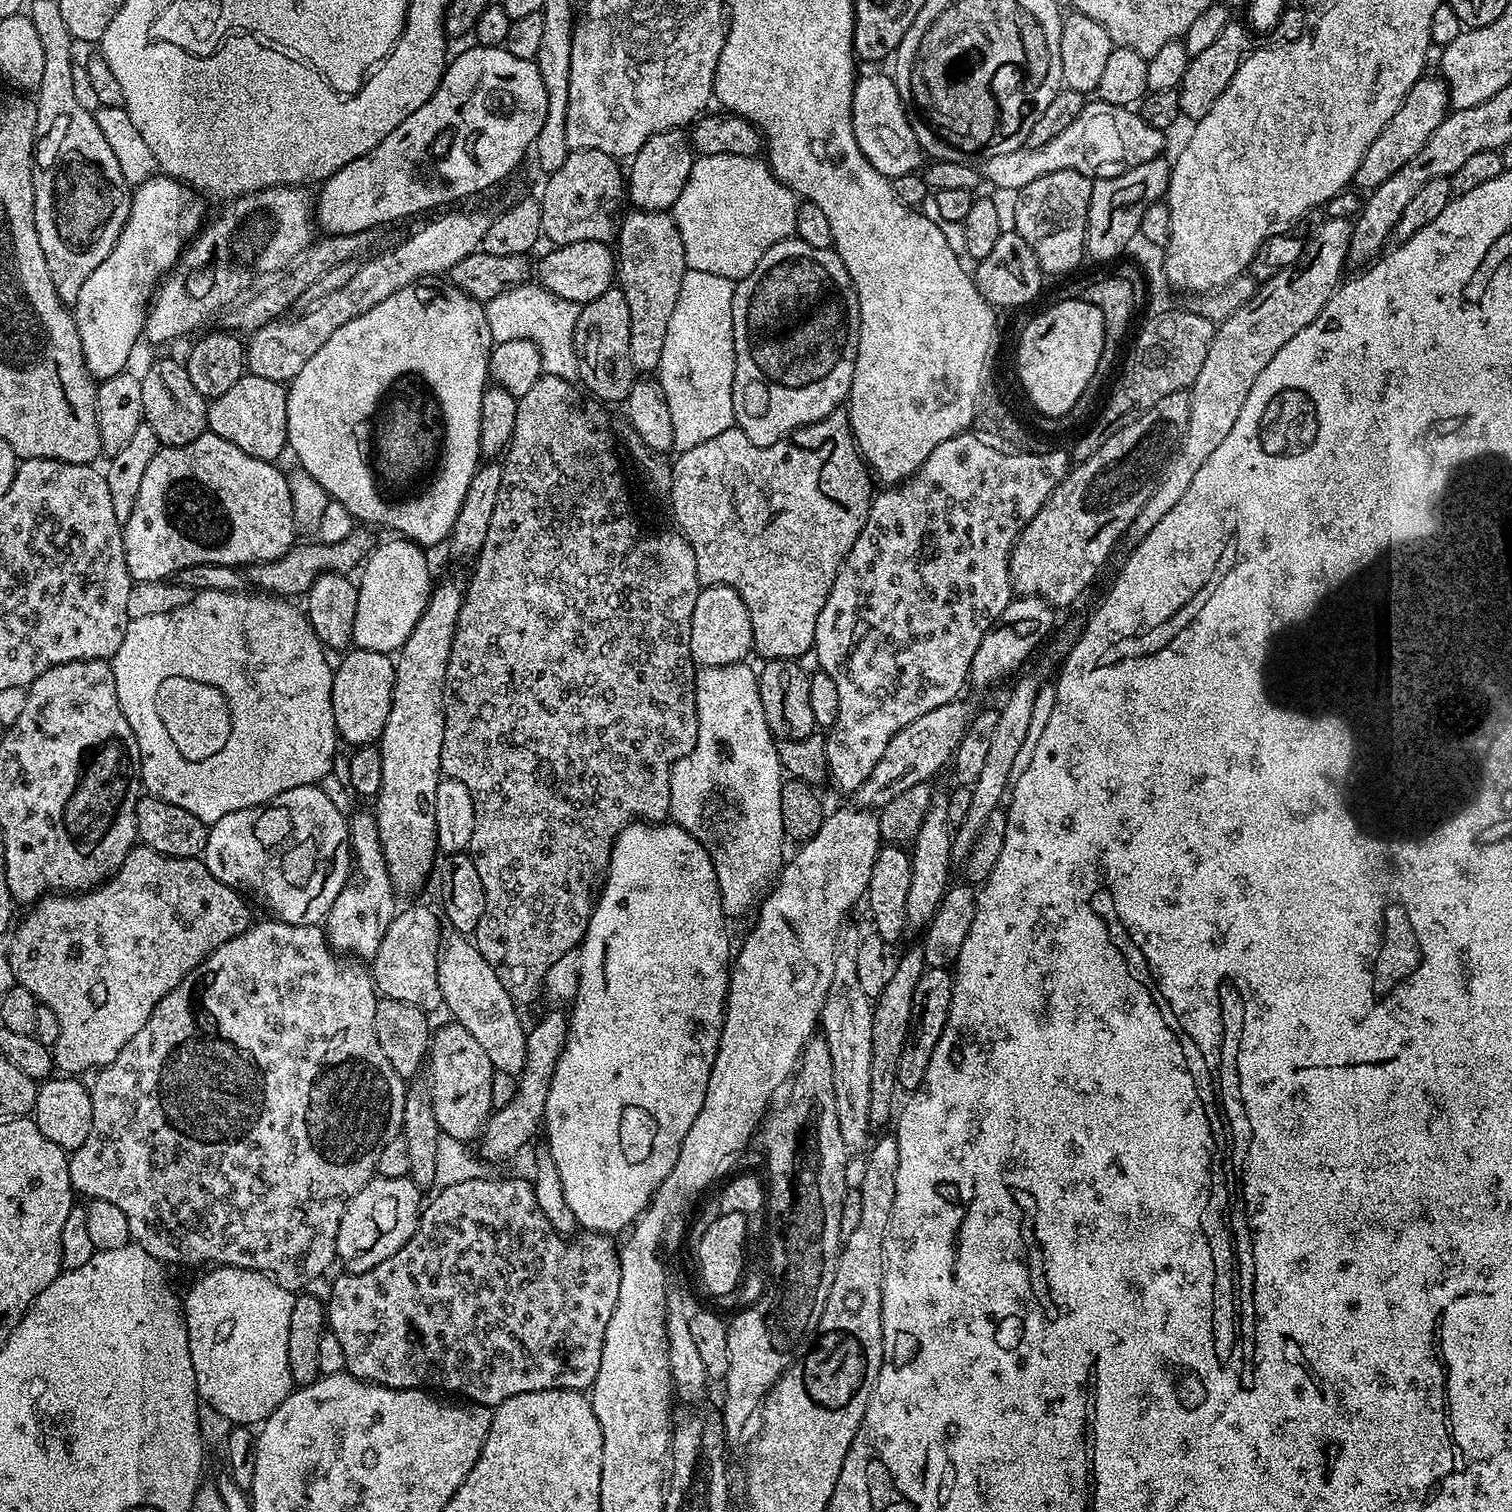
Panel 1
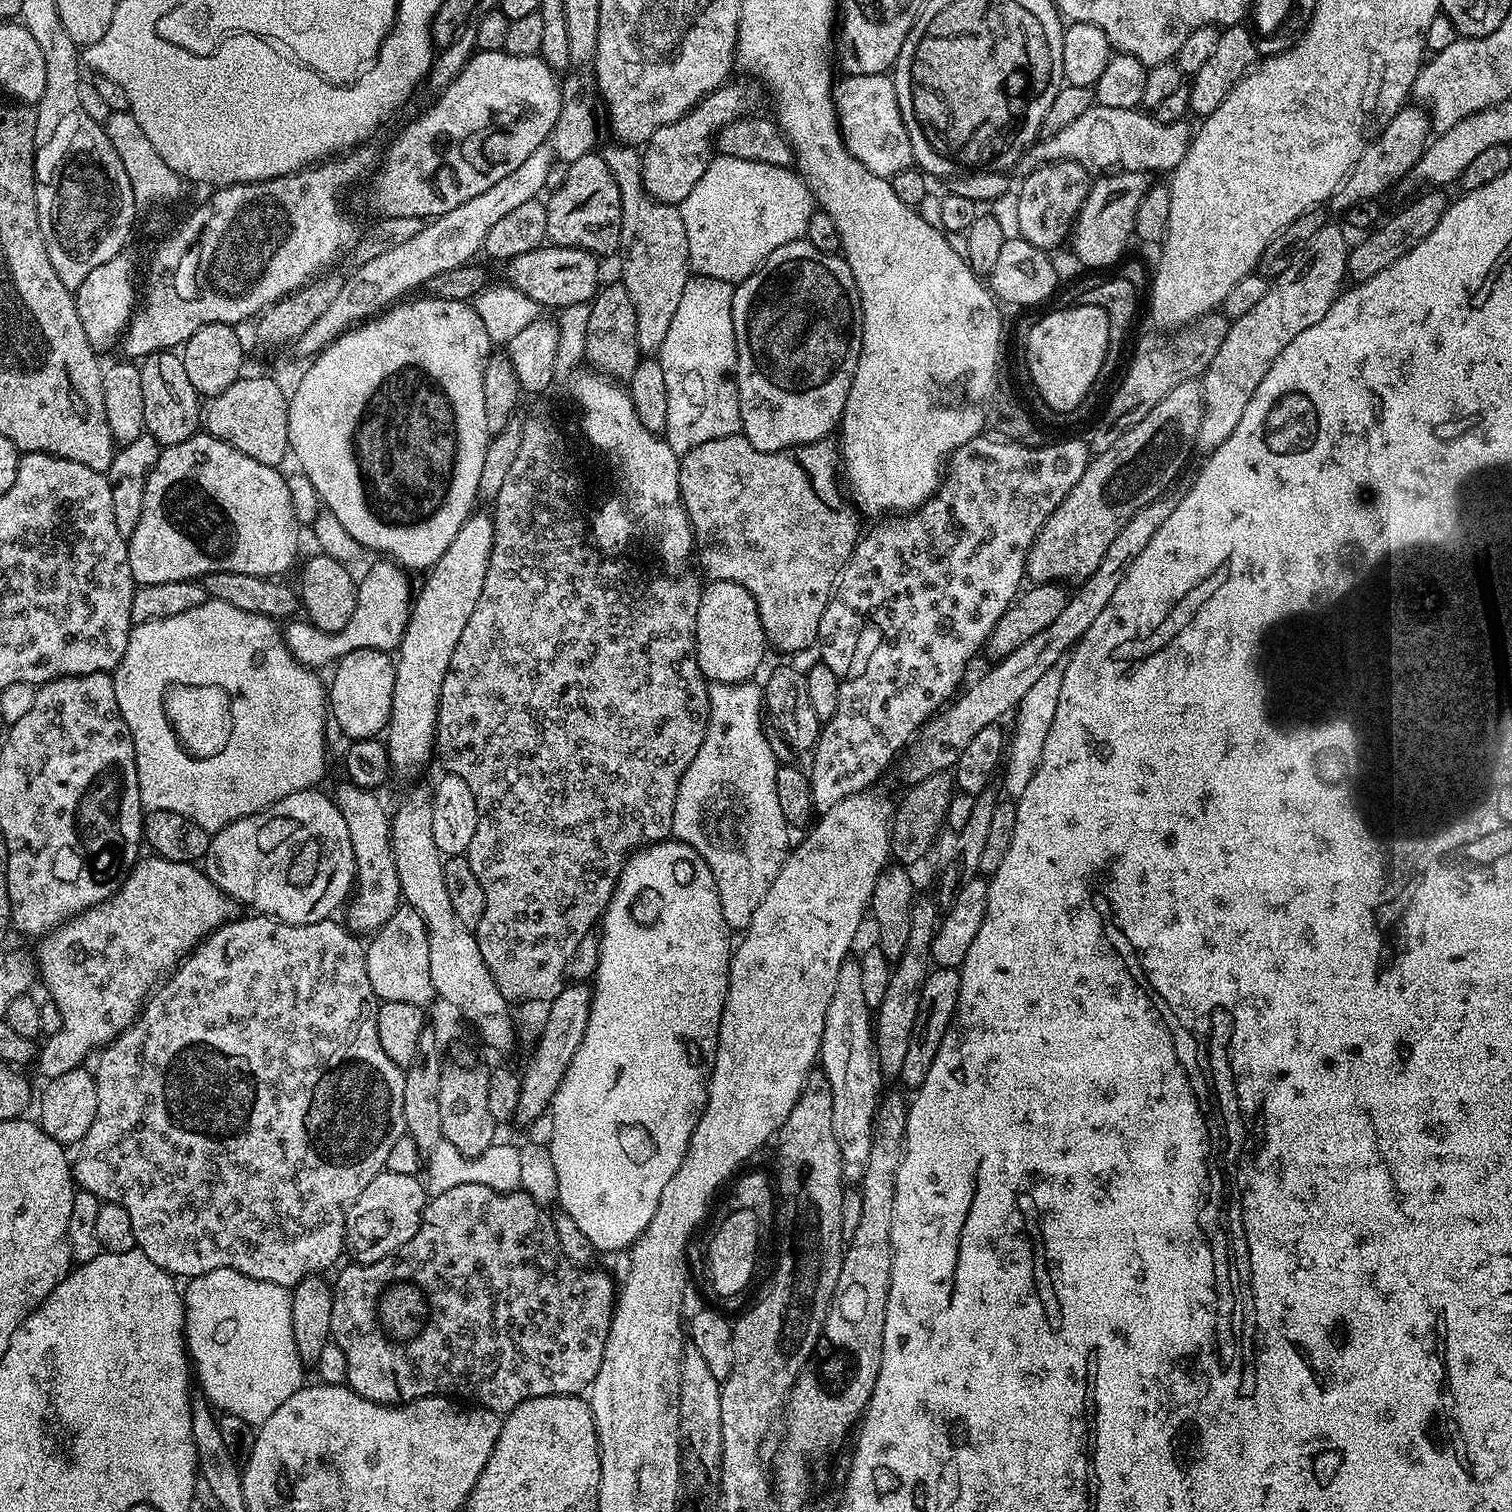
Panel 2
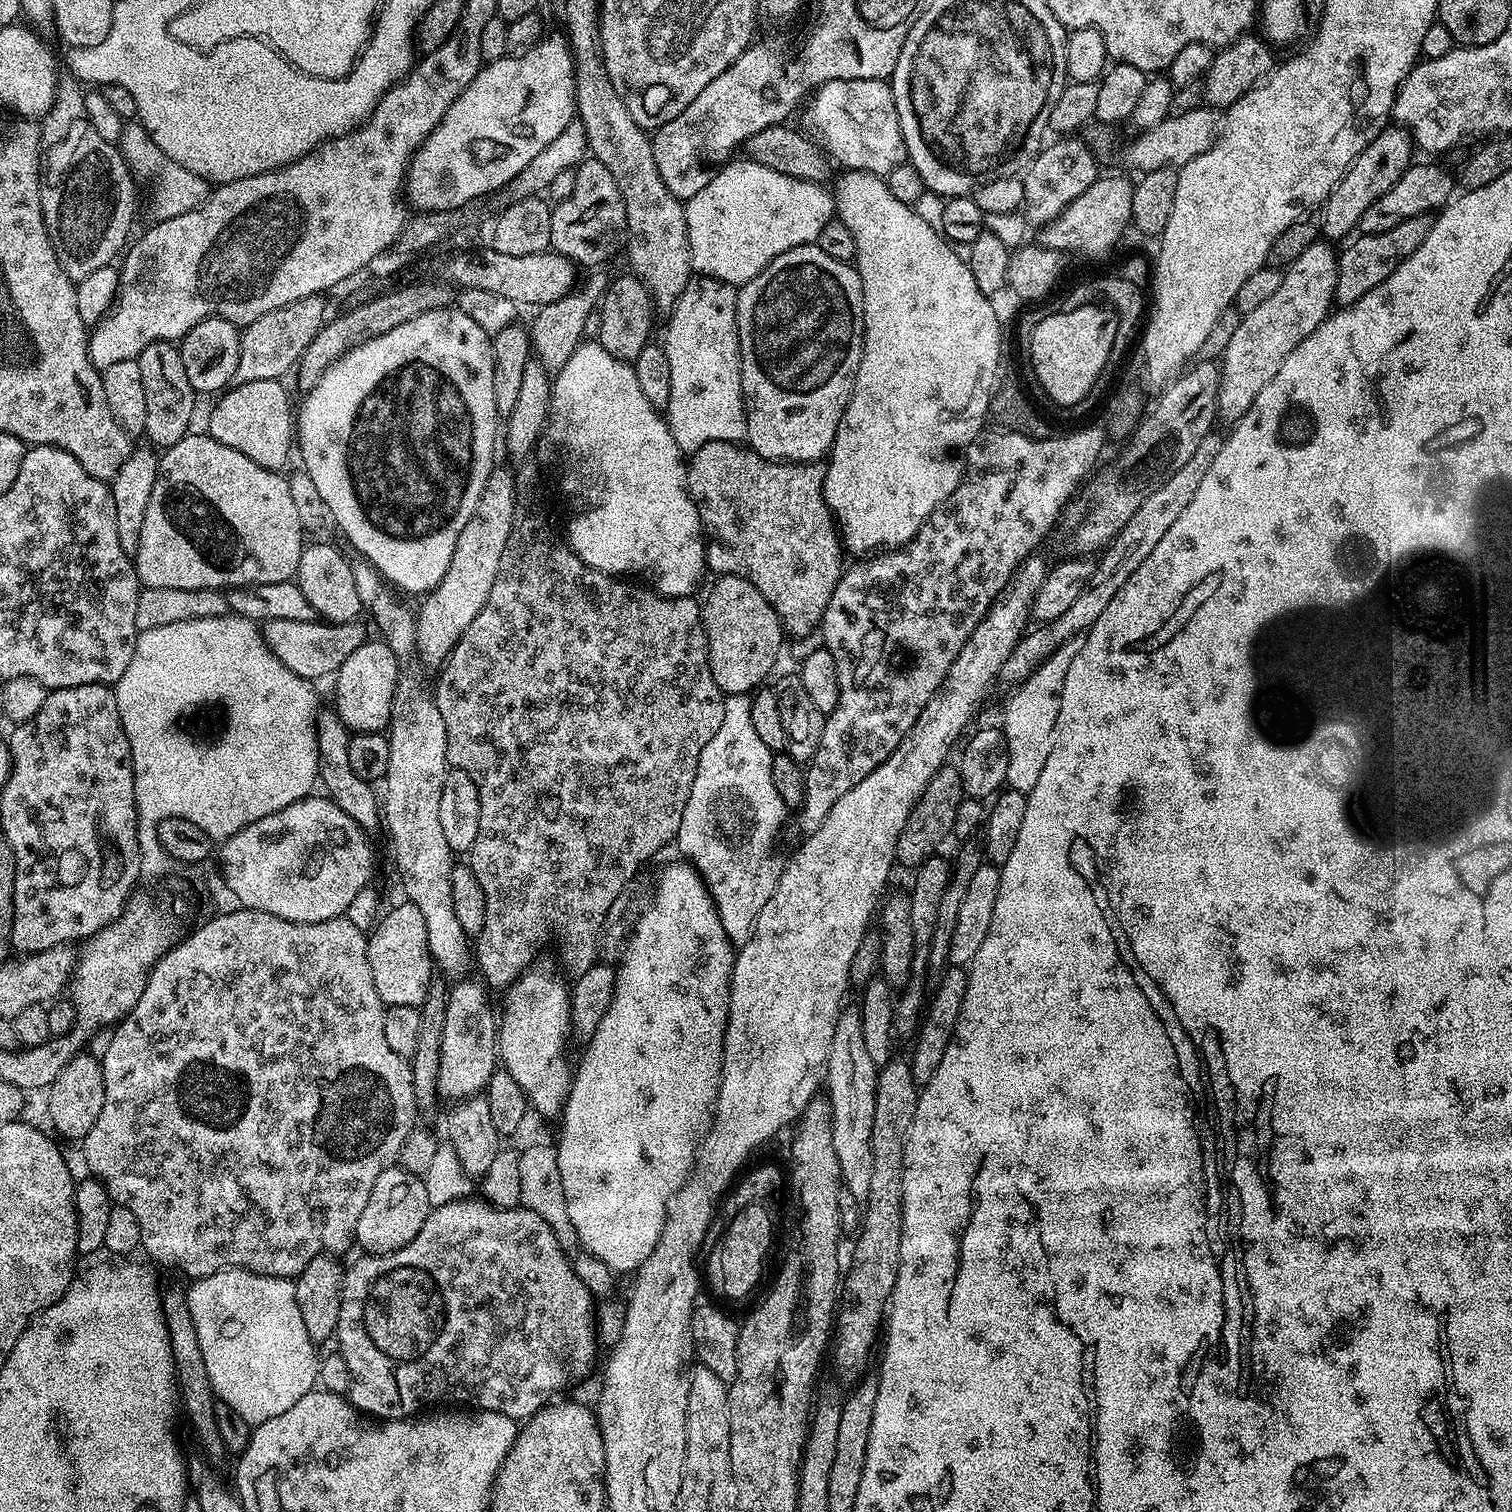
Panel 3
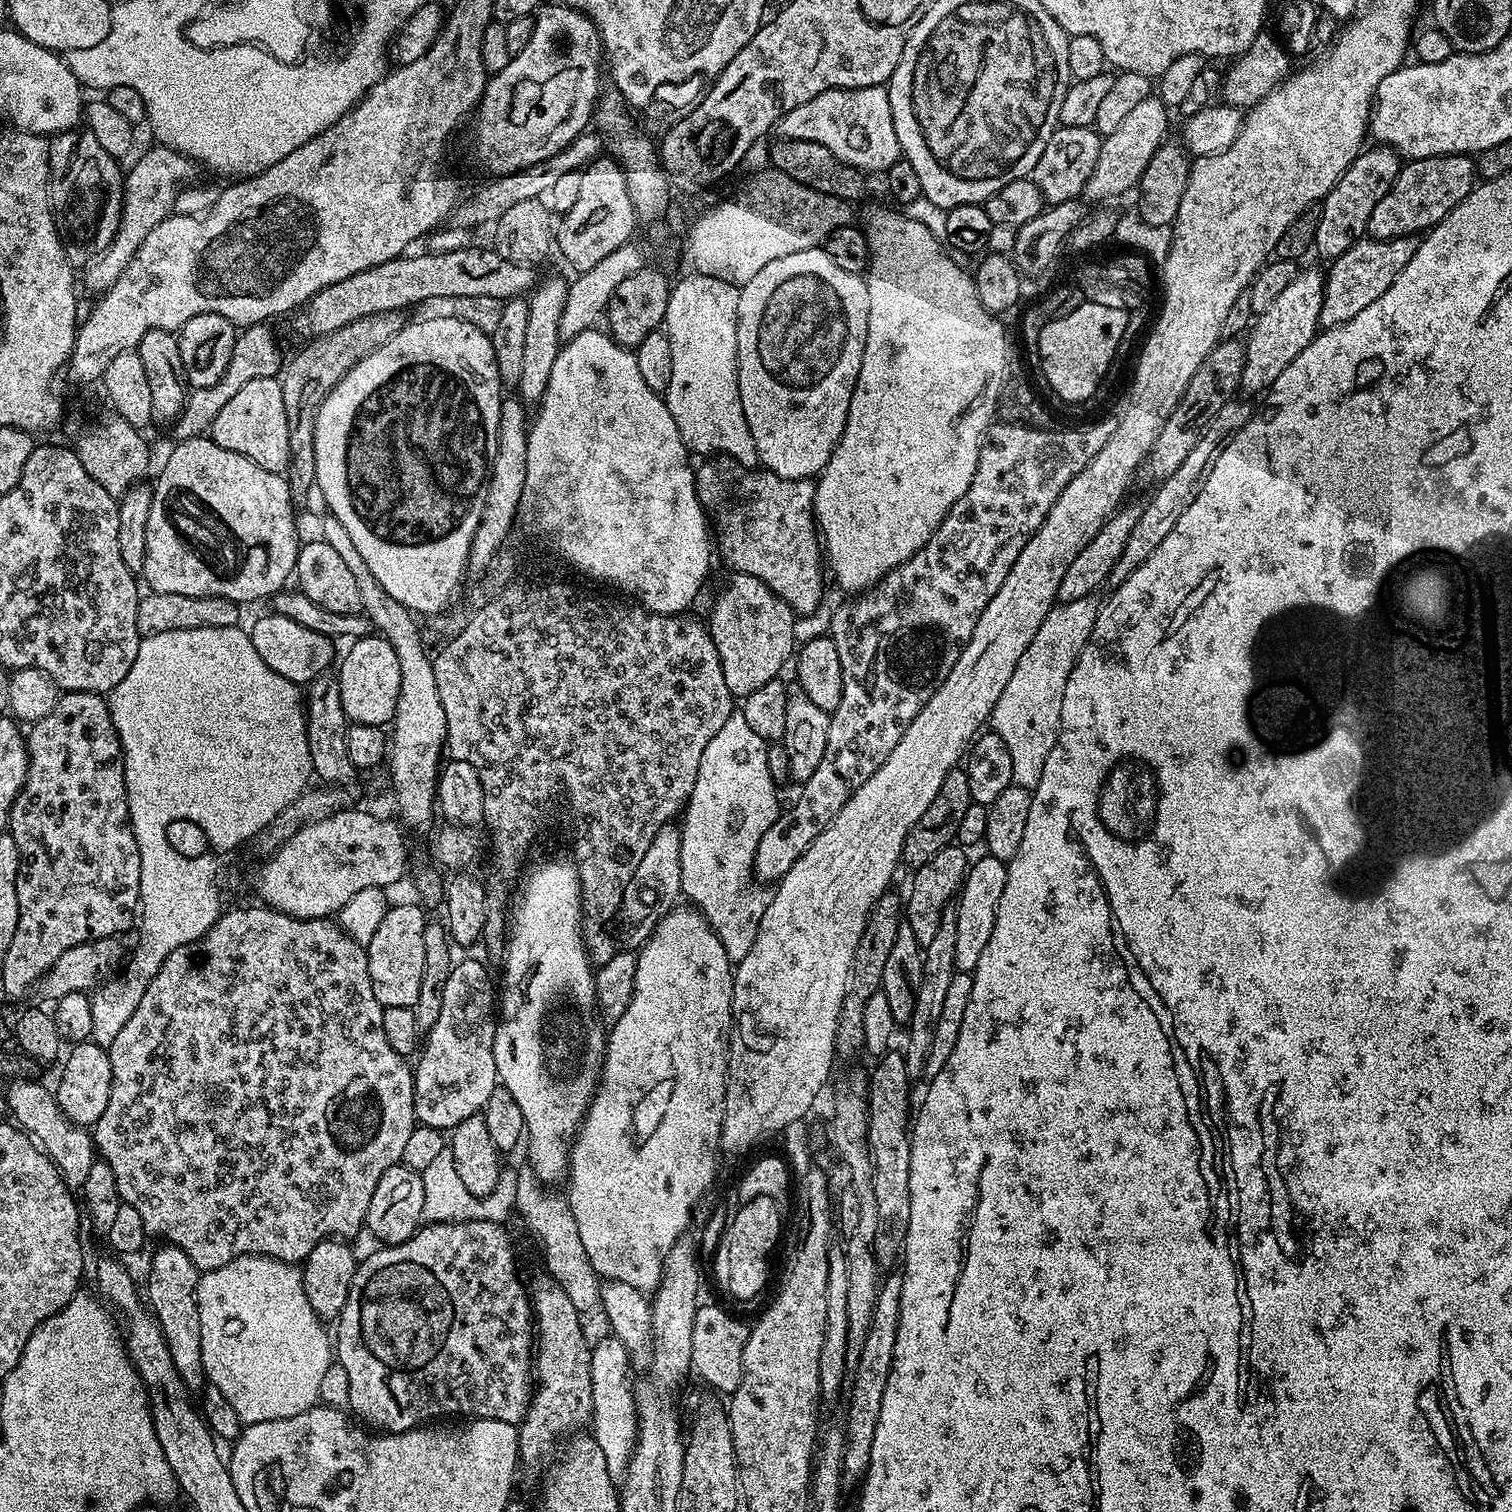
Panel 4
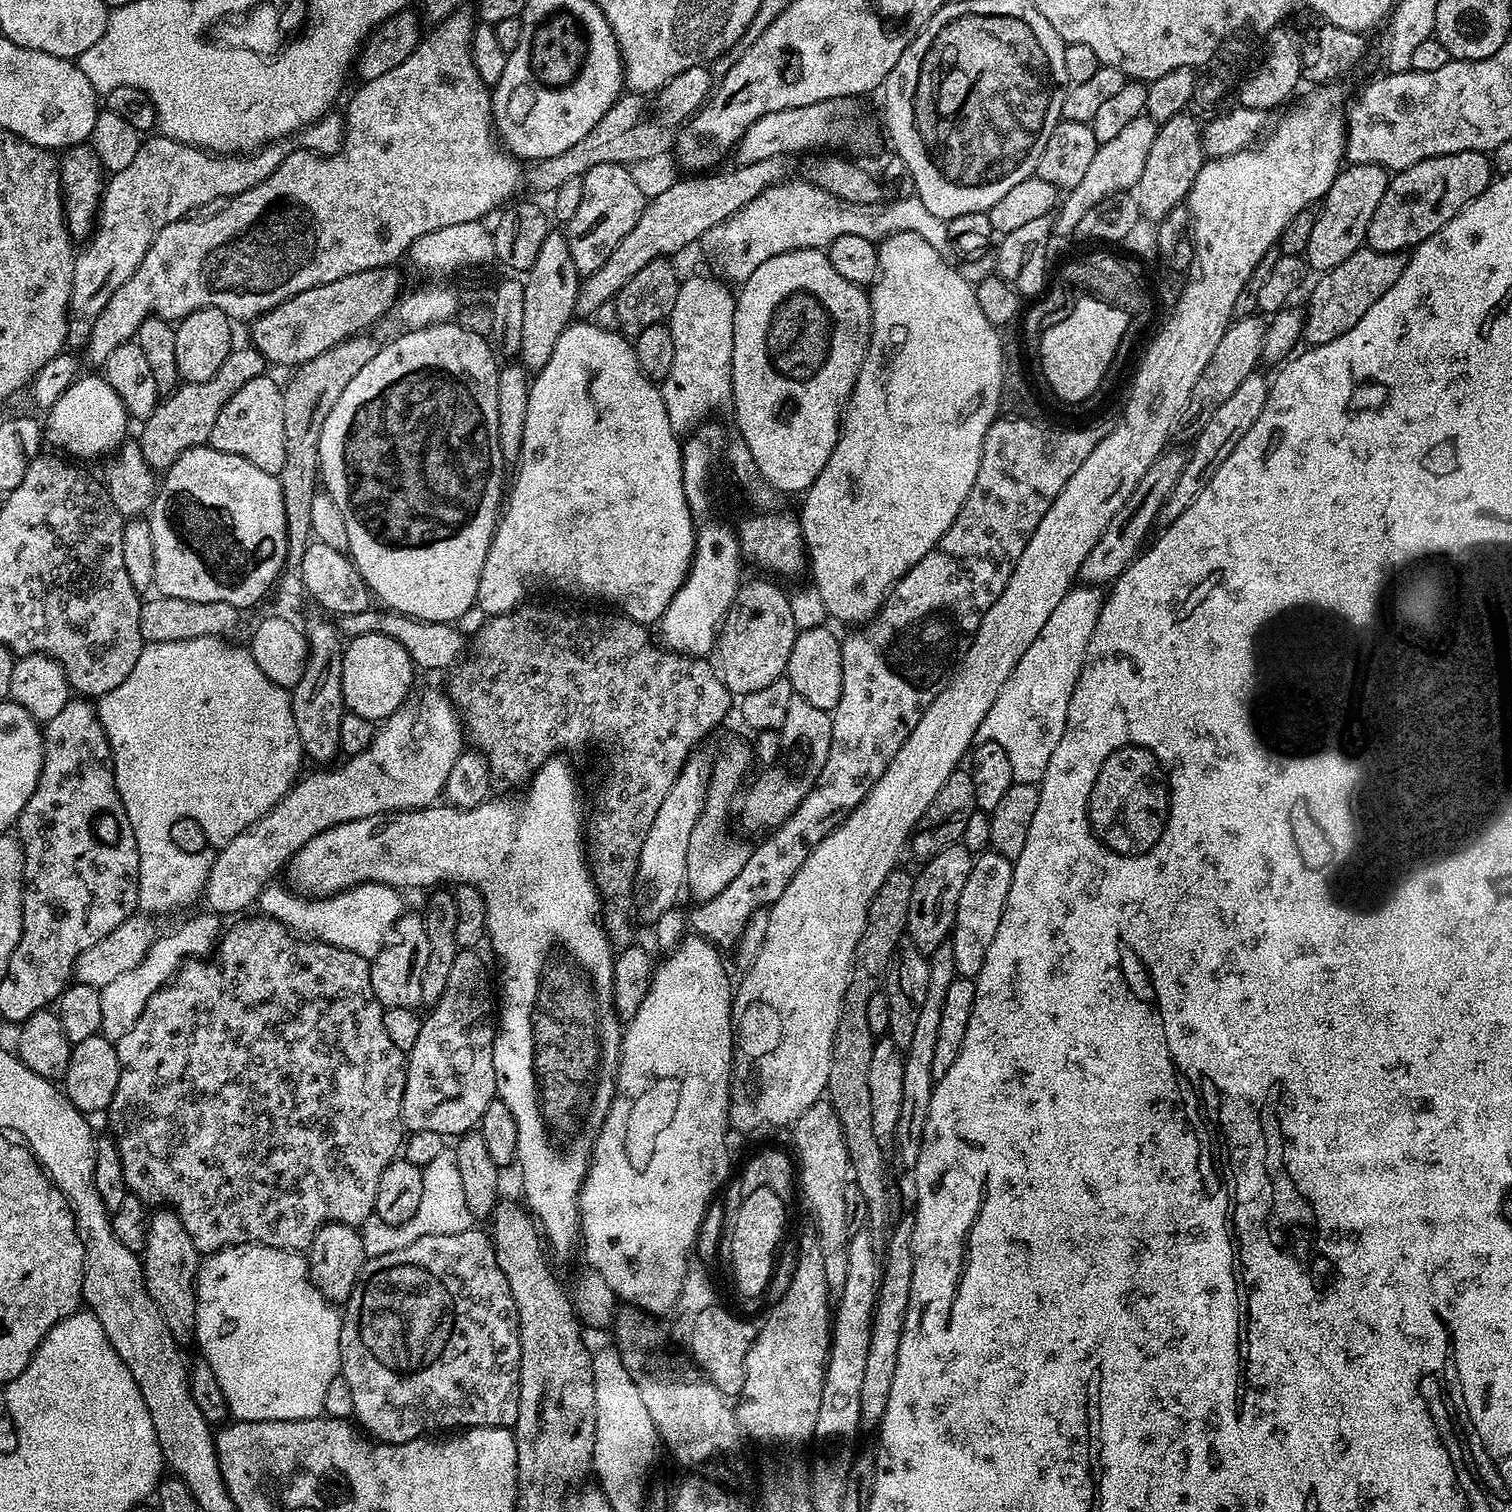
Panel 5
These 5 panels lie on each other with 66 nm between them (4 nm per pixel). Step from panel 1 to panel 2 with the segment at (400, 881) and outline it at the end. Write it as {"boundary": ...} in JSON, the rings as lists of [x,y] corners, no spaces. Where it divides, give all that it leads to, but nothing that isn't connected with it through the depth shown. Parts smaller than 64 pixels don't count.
{"boundary":[[[473,511],[458,534],[454,534],[454,542],[446,546],[446,554],[427,569],[428,577],[415,593],[412,613],[408,615],[402,642],[394,656],[396,681],[386,743],[392,771],[397,777],[416,775],[434,756],[442,682],[446,670],[450,670],[454,646],[458,646],[458,638],[462,638],[474,606],[478,606],[478,594],[482,594],[482,582],[486,582],[490,550],[494,546],[493,517],[480,511]]]}

